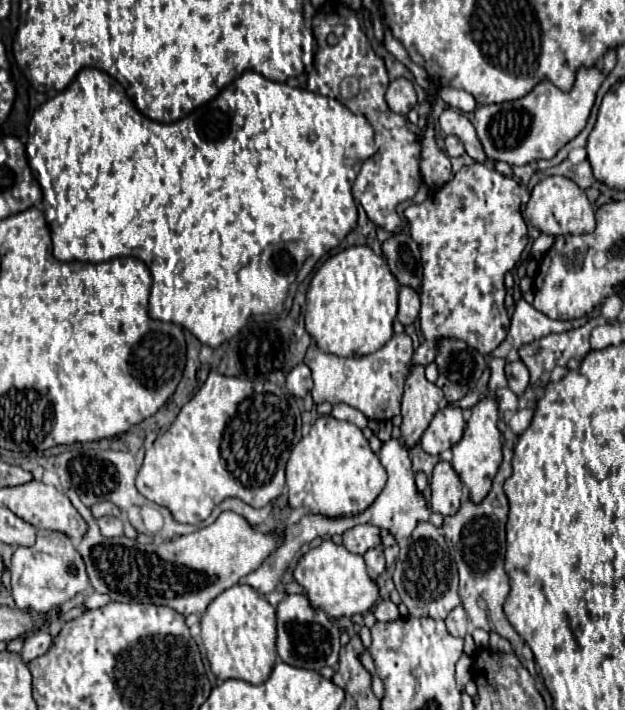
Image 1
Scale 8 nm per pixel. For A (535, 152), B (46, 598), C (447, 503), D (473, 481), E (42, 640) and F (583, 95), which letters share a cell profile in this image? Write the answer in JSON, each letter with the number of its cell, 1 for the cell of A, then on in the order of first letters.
{"A":1,"B":2,"C":3,"D":4,"E":5,"F":1}

